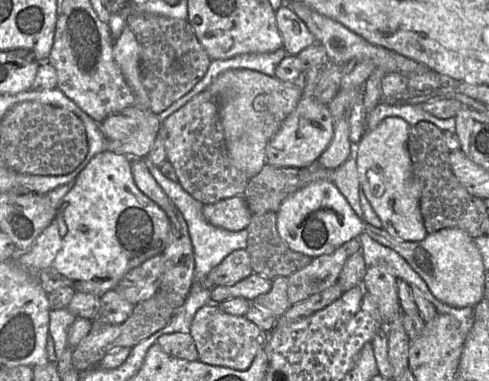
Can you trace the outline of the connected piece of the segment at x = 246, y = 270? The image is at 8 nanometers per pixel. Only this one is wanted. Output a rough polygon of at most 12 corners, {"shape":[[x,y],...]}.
{"shape":[[246,249],[230,253],[208,278],[214,286],[234,284],[253,273]]}

